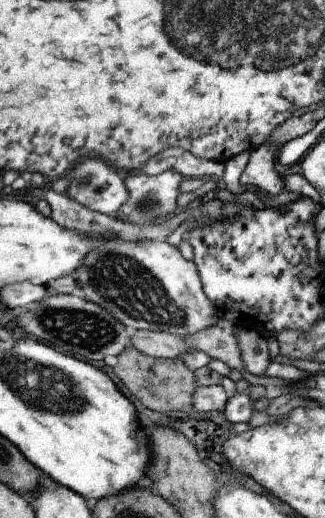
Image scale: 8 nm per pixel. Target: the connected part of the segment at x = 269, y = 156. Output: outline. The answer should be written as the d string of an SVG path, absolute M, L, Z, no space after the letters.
M265 142L250 152L248 164L241 174L242 185L253 185L254 188L272 194L283 192L283 177L275 168L279 150L275 144Z

